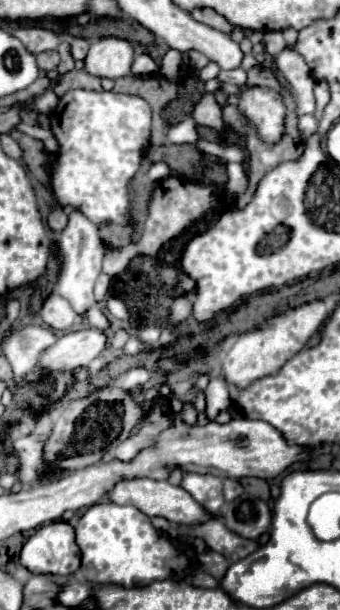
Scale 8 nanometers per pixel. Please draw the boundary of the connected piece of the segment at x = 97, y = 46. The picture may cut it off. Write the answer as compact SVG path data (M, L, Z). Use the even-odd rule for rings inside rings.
M116 37L94 39L84 59L84 69L96 77L120 79L130 73L132 59L134 59L132 43Z

